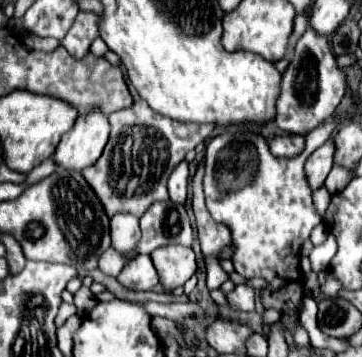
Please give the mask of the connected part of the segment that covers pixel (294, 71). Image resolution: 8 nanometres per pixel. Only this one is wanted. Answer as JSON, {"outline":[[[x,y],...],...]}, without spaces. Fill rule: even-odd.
{"outline":[[[306,25],[306,33],[296,43],[296,53],[288,69],[282,73],[280,97],[276,101],[276,125],[282,131],[306,135],[314,127],[318,127],[324,119],[332,115],[346,92],[344,71],[338,69],[336,59],[332,55],[328,37],[318,35],[312,25]]]}

